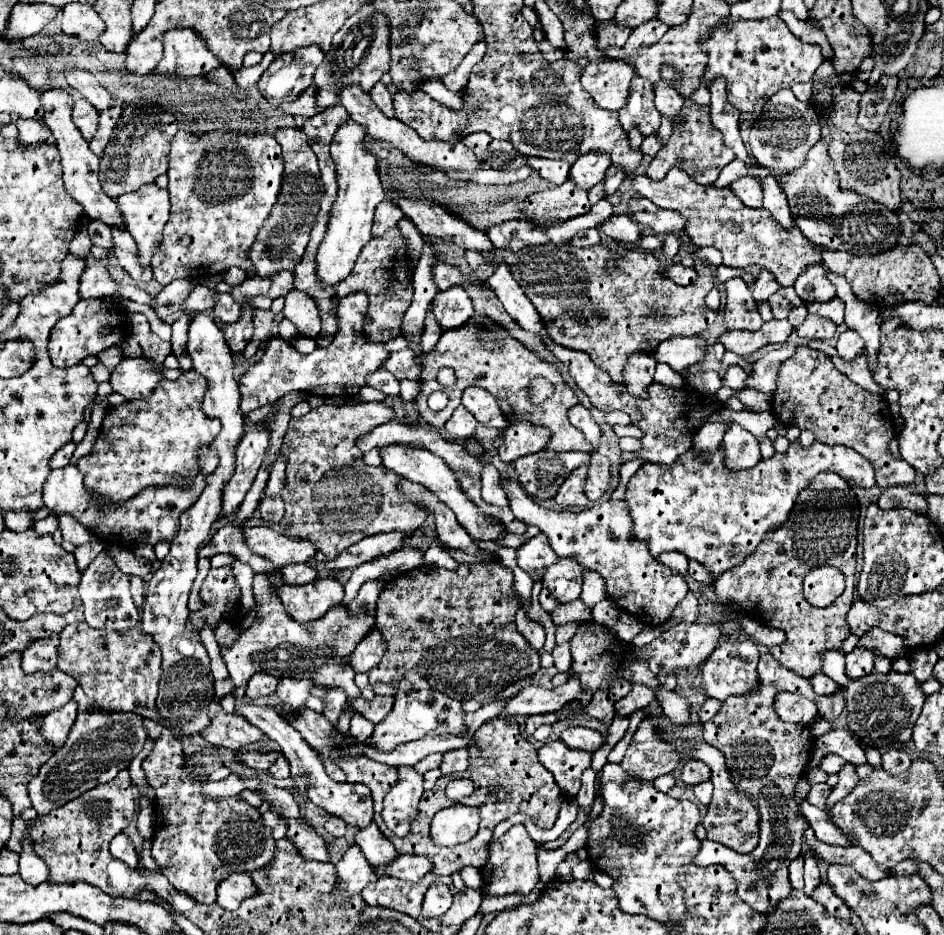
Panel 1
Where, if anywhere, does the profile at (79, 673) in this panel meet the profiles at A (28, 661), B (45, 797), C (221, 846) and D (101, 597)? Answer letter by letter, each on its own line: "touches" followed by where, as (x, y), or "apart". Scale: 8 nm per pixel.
A: touches (57, 650)
B: touches (111, 711)
C: touches (152, 719)
D: touches (109, 630)

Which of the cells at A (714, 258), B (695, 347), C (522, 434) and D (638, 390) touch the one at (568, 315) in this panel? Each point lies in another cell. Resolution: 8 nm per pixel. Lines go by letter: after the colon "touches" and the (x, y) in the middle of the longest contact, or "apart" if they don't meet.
A: touches (705, 261)
B: touches (671, 336)
C: apart
D: touches (627, 360)

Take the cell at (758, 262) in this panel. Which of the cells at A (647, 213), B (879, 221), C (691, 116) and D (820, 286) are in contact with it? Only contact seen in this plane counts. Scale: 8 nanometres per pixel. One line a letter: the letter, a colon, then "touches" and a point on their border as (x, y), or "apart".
A: touches (667, 208)
B: touches (809, 239)
C: touches (683, 171)
D: touches (806, 271)

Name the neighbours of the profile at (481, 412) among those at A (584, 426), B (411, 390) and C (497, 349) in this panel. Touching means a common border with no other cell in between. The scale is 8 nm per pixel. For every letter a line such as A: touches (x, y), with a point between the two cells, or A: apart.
A: apart
B: apart
C: touches (489, 393)

